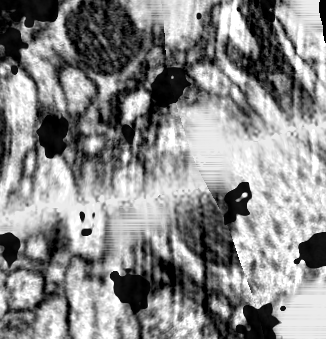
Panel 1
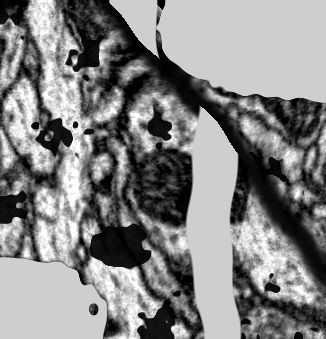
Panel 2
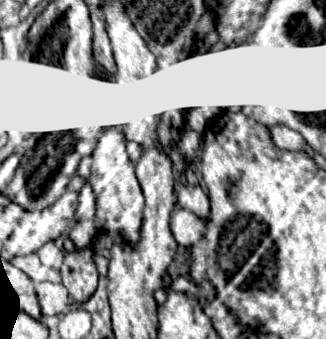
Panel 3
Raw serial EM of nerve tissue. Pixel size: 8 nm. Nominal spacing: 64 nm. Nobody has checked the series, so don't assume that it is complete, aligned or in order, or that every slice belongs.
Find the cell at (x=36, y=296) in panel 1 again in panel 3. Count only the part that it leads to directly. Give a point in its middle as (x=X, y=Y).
(x=80, y=274)

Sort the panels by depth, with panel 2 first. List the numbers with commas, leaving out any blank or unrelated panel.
2, 3, 1

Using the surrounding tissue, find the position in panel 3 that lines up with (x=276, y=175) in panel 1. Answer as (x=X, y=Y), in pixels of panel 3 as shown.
(x=325, y=226)

